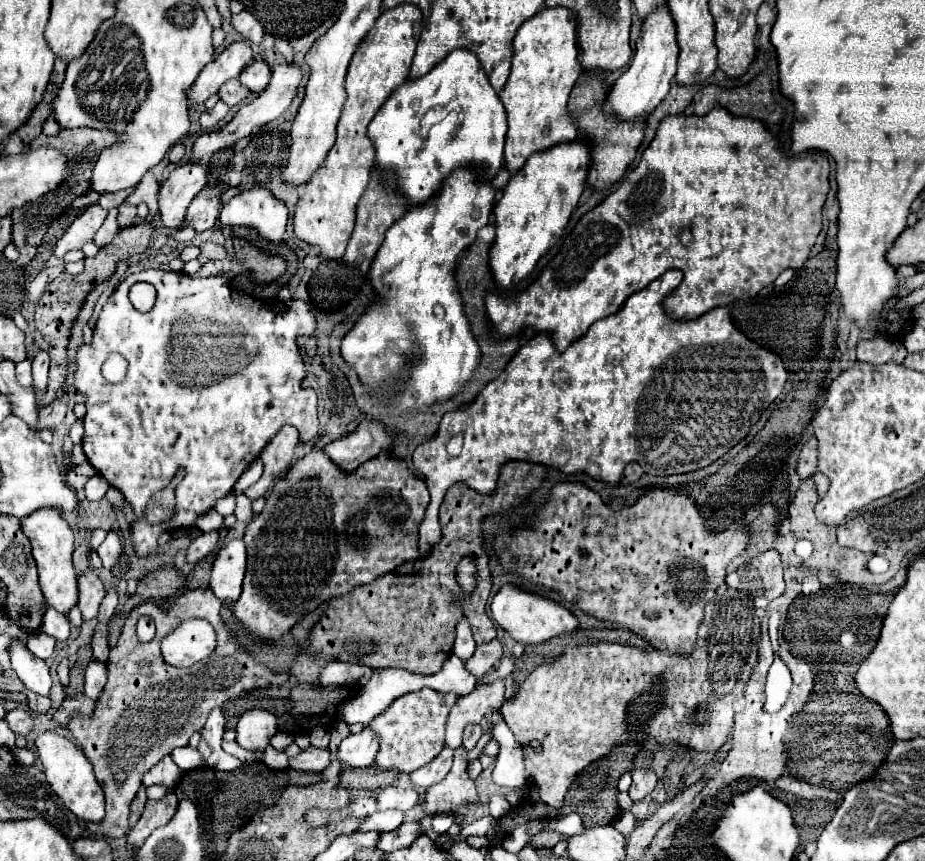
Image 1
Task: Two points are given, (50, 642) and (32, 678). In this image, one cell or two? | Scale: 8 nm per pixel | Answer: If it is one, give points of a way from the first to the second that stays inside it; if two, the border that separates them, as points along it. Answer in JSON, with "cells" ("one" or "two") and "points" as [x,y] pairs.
{"cells":"two","points":[[27,645],[28,649],[37,658],[47,660]]}

